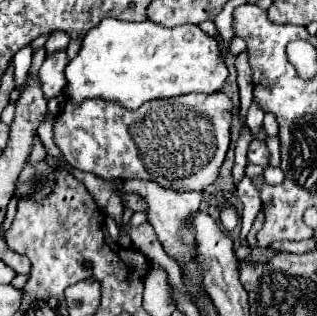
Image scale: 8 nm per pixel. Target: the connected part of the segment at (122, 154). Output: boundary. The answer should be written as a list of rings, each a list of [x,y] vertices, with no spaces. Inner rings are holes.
[[[213,92],[209,96],[205,94],[187,94],[187,96],[177,96],[177,98],[167,98],[167,100],[151,100],[145,102],[141,108],[137,110],[127,110],[121,108],[121,104],[113,104],[113,100],[83,100],[81,104],[73,104],[73,100],[65,100],[57,120],[55,120],[55,142],[61,148],[65,160],[83,172],[93,172],[105,180],[129,180],[129,178],[139,178],[139,180],[151,180],[157,182],[163,188],[171,188],[171,190],[205,190],[207,186],[211,186],[221,170],[221,164],[225,160],[227,148],[229,148],[229,126],[231,126],[231,100],[223,94],[223,92]]]

